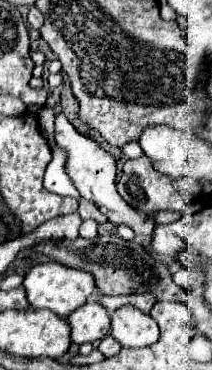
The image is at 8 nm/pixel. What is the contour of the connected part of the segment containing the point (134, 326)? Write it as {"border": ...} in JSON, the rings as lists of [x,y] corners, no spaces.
{"border":[[[124,305],[112,313],[110,335],[120,341],[122,347],[146,347],[158,341],[158,325],[154,319],[132,305]]]}

